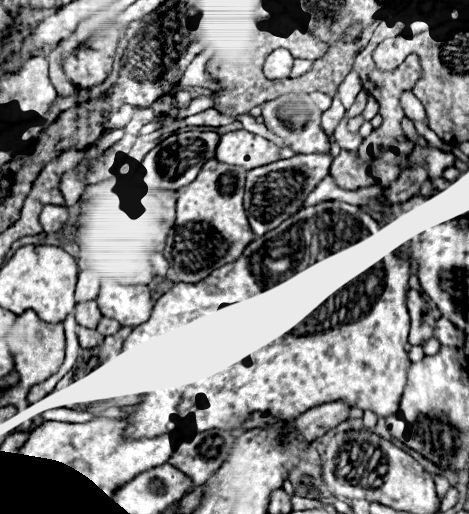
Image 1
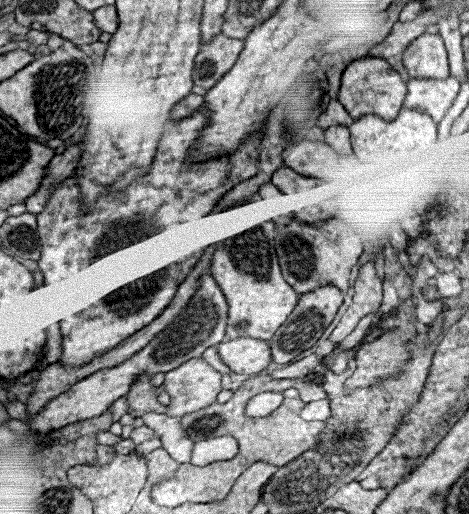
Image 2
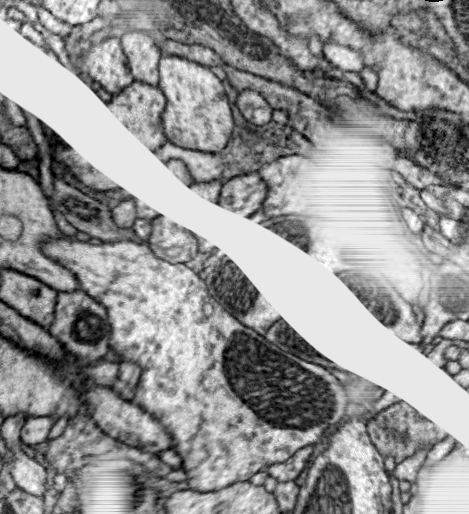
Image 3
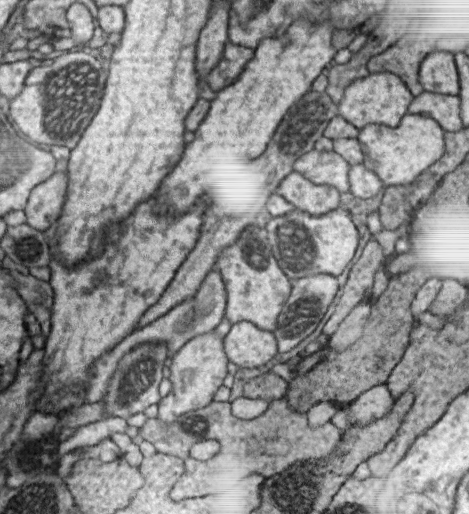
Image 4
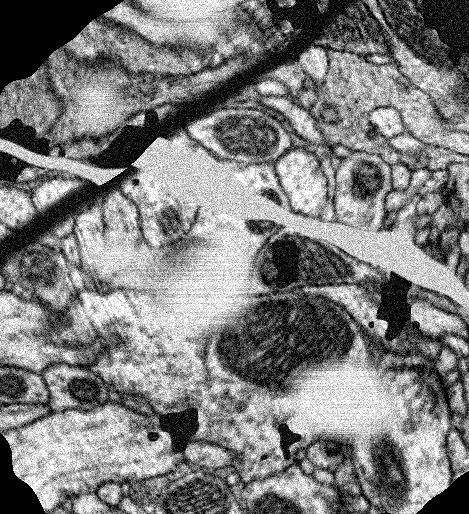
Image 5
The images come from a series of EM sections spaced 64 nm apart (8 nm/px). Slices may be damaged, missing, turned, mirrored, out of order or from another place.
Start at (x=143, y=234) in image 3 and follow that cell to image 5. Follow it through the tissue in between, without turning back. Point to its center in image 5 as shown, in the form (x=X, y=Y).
(x=71, y=247)

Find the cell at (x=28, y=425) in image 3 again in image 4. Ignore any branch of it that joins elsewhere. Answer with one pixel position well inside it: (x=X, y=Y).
(x=111, y=18)

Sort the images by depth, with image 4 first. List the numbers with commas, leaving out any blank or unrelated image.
4, 2, 5, 1, 3

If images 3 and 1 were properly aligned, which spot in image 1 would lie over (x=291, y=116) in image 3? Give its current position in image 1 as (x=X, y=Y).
(x=74, y=186)

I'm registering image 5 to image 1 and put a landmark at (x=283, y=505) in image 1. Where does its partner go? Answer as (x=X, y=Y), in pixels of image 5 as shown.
(x=113, y=493)

